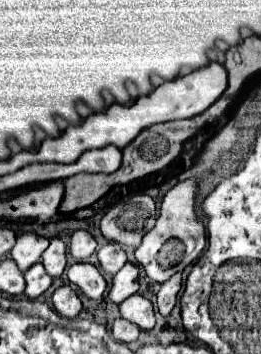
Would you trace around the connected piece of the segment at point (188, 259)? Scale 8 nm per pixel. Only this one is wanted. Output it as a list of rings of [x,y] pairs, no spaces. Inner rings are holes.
[[[193,179],[181,181],[181,183],[177,183],[177,185],[165,195],[165,199],[163,199],[163,203],[161,203],[159,219],[157,219],[153,231],[145,233],[143,243],[135,249],[135,261],[143,267],[145,275],[147,275],[149,279],[157,281],[157,283],[165,283],[167,279],[171,279],[171,275],[175,275],[177,271],[183,271],[185,267],[189,267],[191,263],[195,263],[195,261],[199,259],[199,255],[203,253],[203,249],[205,249],[205,229],[203,229],[203,221],[201,221],[201,219],[197,217],[197,213],[195,213],[195,187],[197,187],[197,185],[195,185]],[[167,239],[179,239],[179,241],[183,241],[183,243],[185,243],[185,257],[183,257],[183,261],[181,261],[179,265],[175,265],[175,267],[171,267],[171,269],[161,269],[155,257],[157,257],[159,249],[163,247],[163,243],[165,243]]]

